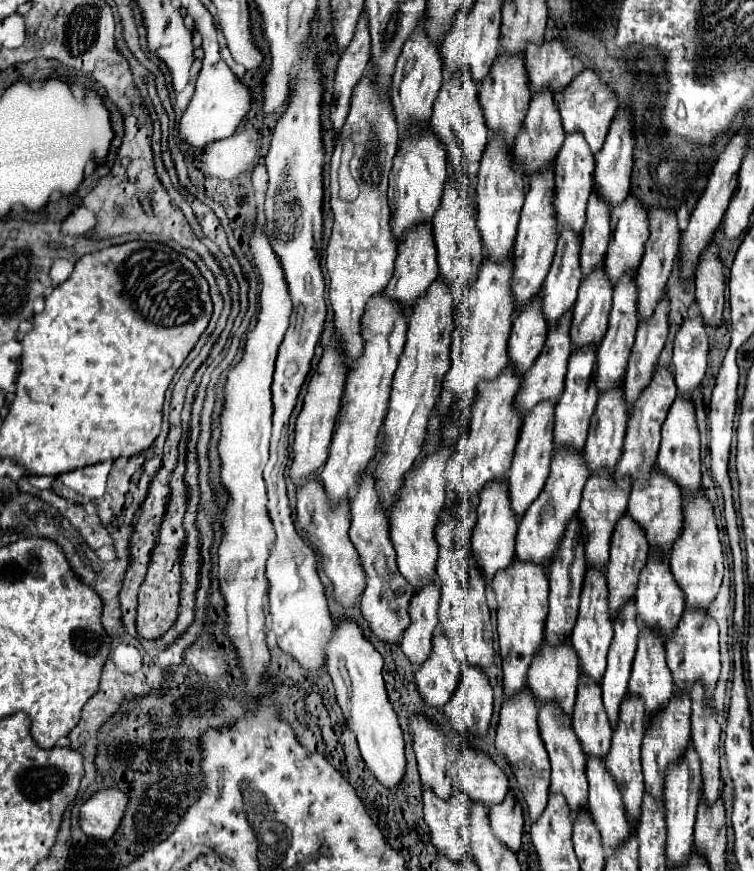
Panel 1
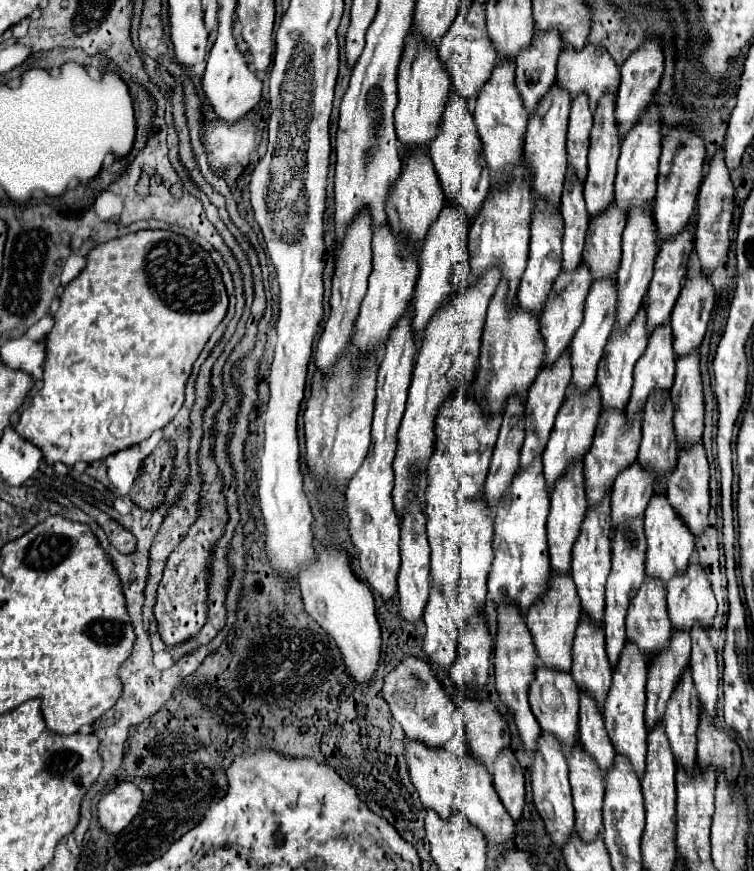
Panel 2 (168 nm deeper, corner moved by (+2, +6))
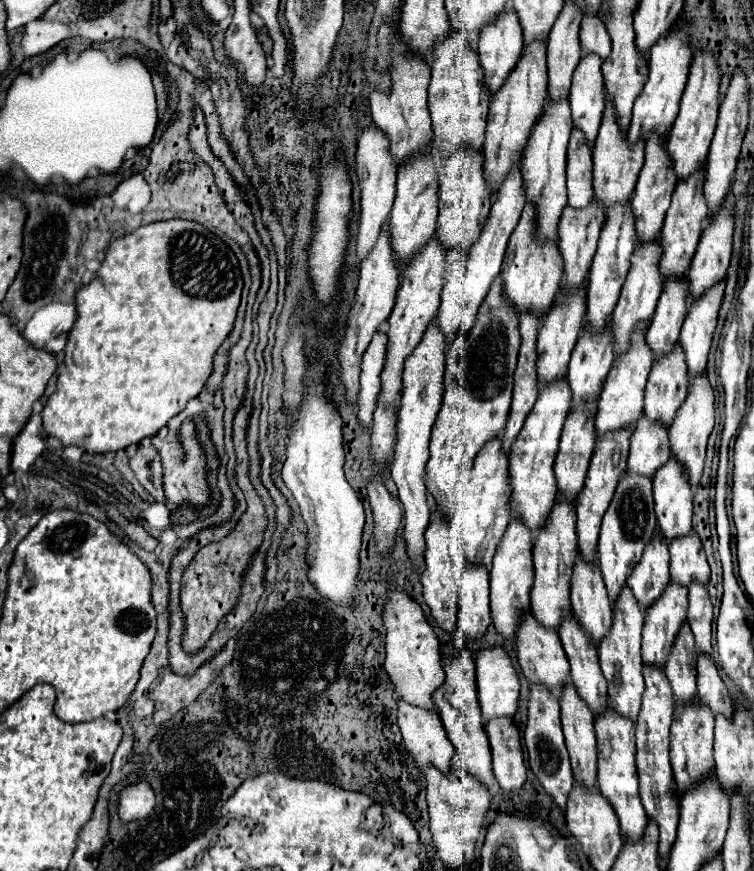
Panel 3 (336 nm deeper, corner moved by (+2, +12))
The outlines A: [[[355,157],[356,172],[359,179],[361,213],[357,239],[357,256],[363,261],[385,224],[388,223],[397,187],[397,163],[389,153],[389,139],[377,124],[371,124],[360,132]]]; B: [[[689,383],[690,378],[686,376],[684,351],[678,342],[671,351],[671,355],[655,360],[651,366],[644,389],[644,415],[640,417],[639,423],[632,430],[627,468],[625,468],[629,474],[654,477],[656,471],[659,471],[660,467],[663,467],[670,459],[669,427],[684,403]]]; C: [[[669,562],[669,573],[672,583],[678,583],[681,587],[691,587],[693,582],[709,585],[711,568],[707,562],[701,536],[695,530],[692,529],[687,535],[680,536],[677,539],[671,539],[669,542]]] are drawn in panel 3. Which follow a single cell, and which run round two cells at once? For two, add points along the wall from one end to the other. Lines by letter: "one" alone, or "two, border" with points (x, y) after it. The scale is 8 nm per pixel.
A: one
B: two, border (644, 414), (650, 421), (658, 421), (668, 427)
C: one

